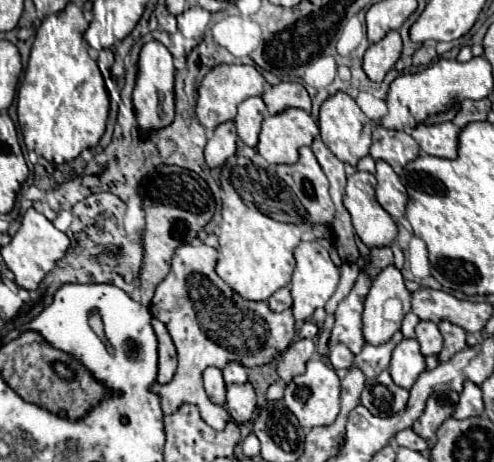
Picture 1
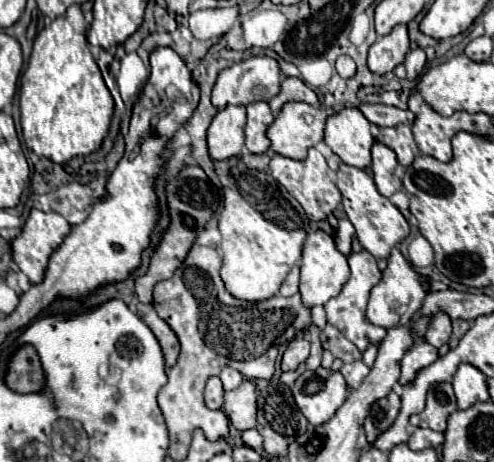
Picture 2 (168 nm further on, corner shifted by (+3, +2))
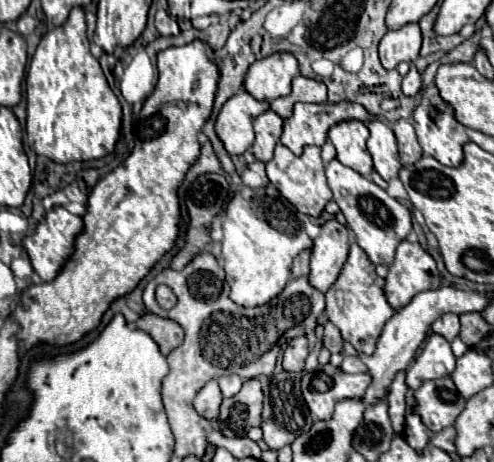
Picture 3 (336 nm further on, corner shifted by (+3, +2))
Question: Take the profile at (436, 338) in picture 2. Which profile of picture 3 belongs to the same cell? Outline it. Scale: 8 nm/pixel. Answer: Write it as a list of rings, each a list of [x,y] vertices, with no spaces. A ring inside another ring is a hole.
[[[444,313],[440,319],[432,323],[432,331],[442,335],[446,341],[452,341],[460,331],[460,321],[456,313]]]

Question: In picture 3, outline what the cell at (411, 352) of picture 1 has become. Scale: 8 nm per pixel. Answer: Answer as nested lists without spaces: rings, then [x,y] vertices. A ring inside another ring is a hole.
[[[432,333],[420,355],[406,369],[406,385],[416,391],[428,379],[440,379],[450,375],[454,371],[454,361],[456,359],[452,355],[450,343],[442,335]]]

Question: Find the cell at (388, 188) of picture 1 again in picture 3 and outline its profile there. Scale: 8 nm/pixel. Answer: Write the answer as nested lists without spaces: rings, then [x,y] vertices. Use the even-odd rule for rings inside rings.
[[[372,119],[368,123],[370,139],[368,139],[368,151],[374,161],[374,171],[384,179],[390,181],[398,177],[402,165],[396,149],[396,137],[388,125],[384,125],[378,119]]]

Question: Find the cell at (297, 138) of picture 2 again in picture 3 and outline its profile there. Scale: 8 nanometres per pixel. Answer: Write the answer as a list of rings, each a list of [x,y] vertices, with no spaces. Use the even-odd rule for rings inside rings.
[[[340,101],[340,103],[296,103],[292,117],[284,119],[282,127],[282,145],[288,147],[294,155],[300,155],[306,145],[324,145],[328,129],[342,119],[372,121],[372,113],[362,105]]]

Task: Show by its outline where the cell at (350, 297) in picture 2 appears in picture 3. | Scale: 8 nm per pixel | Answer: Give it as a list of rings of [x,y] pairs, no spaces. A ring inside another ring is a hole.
[[[352,243],[348,261],[346,261],[340,277],[326,291],[326,315],[340,329],[344,341],[352,343],[354,349],[360,353],[370,355],[374,351],[376,339],[380,337],[384,323],[394,313],[392,307],[384,299],[382,287],[384,287],[384,279],[376,275],[376,267],[372,265],[372,261],[368,261],[368,255],[364,253],[364,249],[360,249],[360,245],[356,245],[356,243]]]

